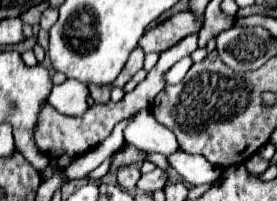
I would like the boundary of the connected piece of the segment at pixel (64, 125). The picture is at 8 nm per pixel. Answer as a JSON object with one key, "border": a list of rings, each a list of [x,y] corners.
{"border":[[[189,35],[185,37],[181,43],[177,43],[177,47],[171,47],[169,51],[163,51],[157,65],[147,73],[147,77],[131,91],[123,97],[123,101],[119,103],[93,103],[81,117],[67,117],[67,115],[61,115],[59,111],[55,111],[49,103],[43,105],[41,109],[41,115],[39,115],[39,125],[35,129],[35,141],[37,141],[37,147],[49,155],[49,157],[61,157],[61,155],[69,155],[69,157],[79,157],[83,153],[87,153],[89,149],[95,149],[103,139],[107,139],[113,131],[113,127],[123,121],[123,119],[129,119],[133,117],[135,113],[139,113],[141,109],[147,109],[151,107],[155,95],[159,91],[163,91],[165,87],[165,73],[183,57],[191,55],[193,51],[197,49],[197,35]]]}

